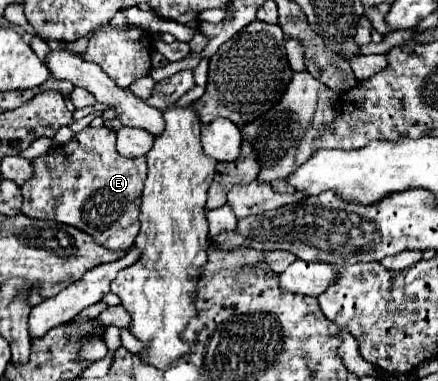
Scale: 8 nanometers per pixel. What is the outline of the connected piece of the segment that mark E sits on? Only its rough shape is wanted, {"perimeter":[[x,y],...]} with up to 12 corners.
{"perimeter":[[83,128],[31,160],[29,218],[127,250],[147,160]]}

